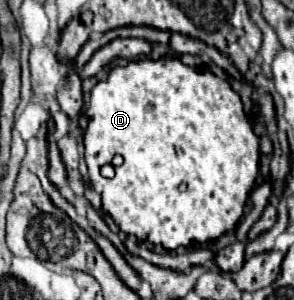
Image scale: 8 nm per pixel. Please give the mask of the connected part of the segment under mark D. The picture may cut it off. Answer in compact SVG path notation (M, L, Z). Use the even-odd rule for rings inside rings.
M178 57L176 59L142 59L142 61L130 61L124 67L114 67L106 81L98 81L90 91L90 103L88 103L88 127L84 131L84 147L86 147L86 165L90 175L90 185L96 193L102 197L102 209L114 219L114 223L124 231L126 235L134 235L140 241L148 241L152 245L160 245L168 251L176 247L190 247L192 241L198 241L200 245L224 235L226 231L234 229L238 219L244 213L246 199L250 191L254 189L256 177L258 177L258 137L252 131L252 123L248 121L240 95L226 83L224 79L218 79L210 71L196 71L194 67L184 65ZM120 153L124 157L124 163L116 167L114 179L106 179L100 175L100 167L110 163L112 157Z

